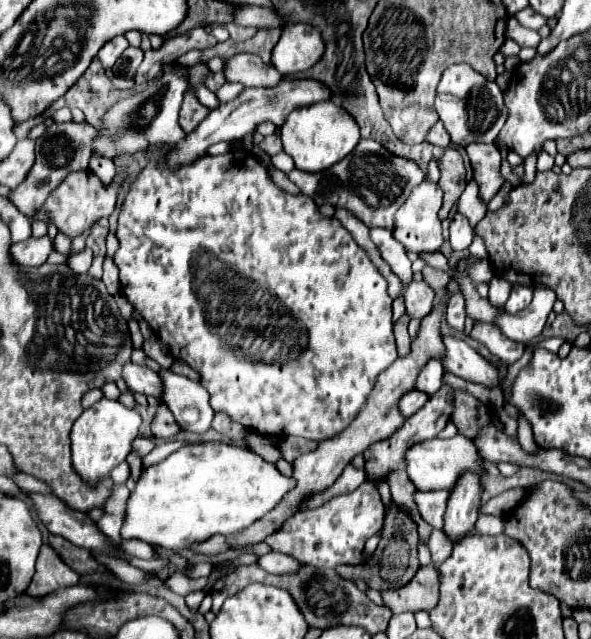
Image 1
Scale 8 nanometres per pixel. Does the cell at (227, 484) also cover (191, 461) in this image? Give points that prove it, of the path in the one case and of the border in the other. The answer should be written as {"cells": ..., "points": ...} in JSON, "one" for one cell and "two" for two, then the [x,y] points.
{"cells":"one","points":[[209,472]]}

